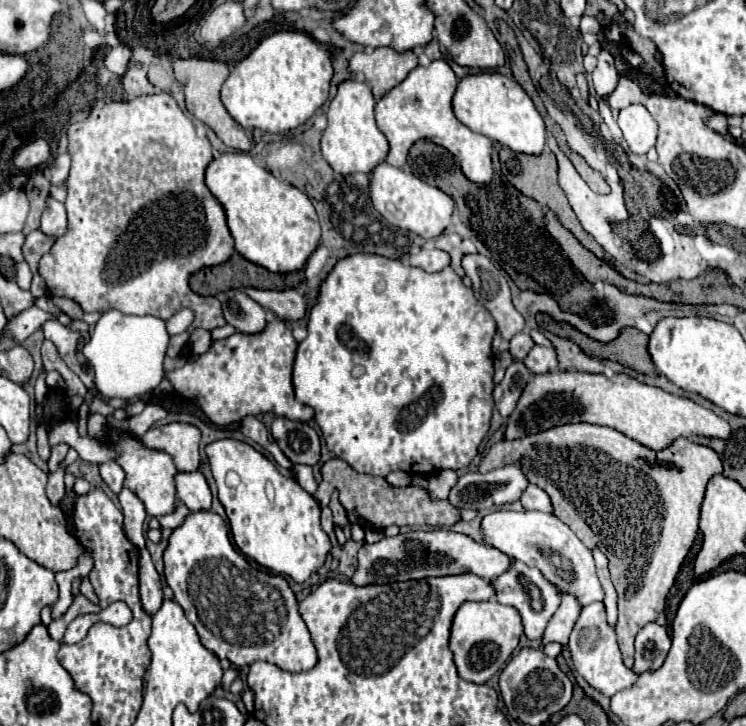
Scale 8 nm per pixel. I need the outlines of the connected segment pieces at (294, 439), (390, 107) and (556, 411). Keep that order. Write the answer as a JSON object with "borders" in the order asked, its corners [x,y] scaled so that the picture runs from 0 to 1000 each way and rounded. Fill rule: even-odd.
{"borders":[[[[370,573],[362,587],[365,603],[394,639],[424,642],[429,636],[429,603],[410,581],[391,581]]],[[[582,83],[576,91],[558,91],[542,113],[528,118],[507,143],[504,143],[504,168],[512,185],[523,198],[517,223],[539,231],[547,218],[547,207],[560,193],[582,196],[598,204],[617,223],[622,242],[638,253],[654,253],[662,242],[660,237],[660,196],[657,190],[633,182],[625,176],[606,154],[606,135],[614,118],[614,107],[598,83]]],[[[745,510],[737,515],[716,518],[708,526],[689,570],[681,576],[678,606],[702,603],[751,584],[772,584],[772,581],[823,590],[871,620],[890,620],[906,603],[979,601],[979,584],[971,576],[960,573],[957,567],[936,559],[922,548],[912,548],[879,532],[861,529],[839,515],[812,521],[810,515]]]]}

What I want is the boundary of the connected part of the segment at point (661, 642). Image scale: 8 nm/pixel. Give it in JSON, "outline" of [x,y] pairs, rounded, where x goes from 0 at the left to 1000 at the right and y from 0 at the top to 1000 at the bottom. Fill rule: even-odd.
{"outline":[[[879,857],[866,860],[853,876],[853,909],[847,923],[855,928],[882,923],[890,915],[895,895],[898,895],[895,868]]]}

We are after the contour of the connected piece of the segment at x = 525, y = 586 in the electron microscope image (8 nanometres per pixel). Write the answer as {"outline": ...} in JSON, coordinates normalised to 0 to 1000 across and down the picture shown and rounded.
{"outline":[[[692,774],[684,785],[678,785],[676,791],[670,791],[665,799],[660,799],[660,807],[665,810],[665,826],[670,832],[684,832],[689,835],[697,846],[700,846],[700,857],[702,857],[702,873],[710,882],[727,879],[729,865],[735,860],[735,854],[743,848],[743,843],[751,835],[751,815],[748,810],[735,802],[724,785],[705,780],[702,774]]]}

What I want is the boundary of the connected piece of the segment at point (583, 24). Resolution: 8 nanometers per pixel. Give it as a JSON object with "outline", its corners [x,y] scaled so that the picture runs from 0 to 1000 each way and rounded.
{"outline":[[[780,22],[780,28],[777,28],[777,44],[780,44],[780,47],[786,47],[786,44],[802,47],[802,44],[807,44],[807,36],[799,30],[799,25],[794,25],[794,22]]]}

